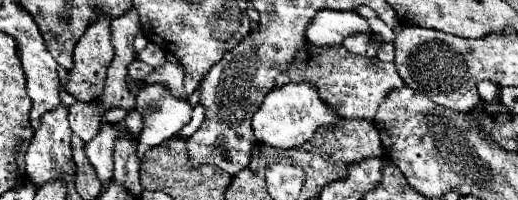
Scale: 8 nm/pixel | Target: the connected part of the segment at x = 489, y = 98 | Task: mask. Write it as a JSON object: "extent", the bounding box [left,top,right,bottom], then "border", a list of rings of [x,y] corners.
{"extent":[477,81,499,103],"border":[[[480,81],[477,84],[477,88],[481,99],[483,99],[485,103],[495,103],[495,101],[499,101],[499,89],[490,81]]]}

